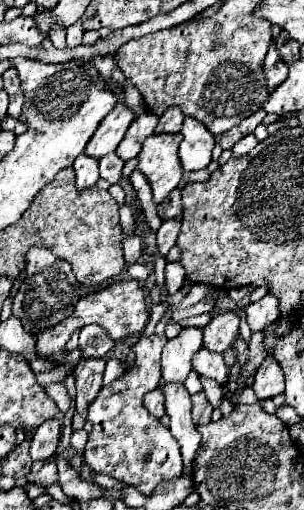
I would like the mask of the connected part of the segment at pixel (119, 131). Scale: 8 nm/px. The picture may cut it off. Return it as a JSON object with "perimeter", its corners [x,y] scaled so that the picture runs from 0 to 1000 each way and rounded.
{"perimeter":[[[339,155],[339,171],[359,175],[378,190],[385,190],[385,206],[378,214],[332,237],[332,245],[319,249],[313,265],[299,269],[299,276],[280,288],[280,300],[293,300],[293,308],[332,312],[352,300],[378,296],[385,284],[398,280],[398,273],[411,269],[424,245],[444,233],[438,214],[424,214],[411,206],[411,175],[398,167],[385,167],[372,155]]]}

